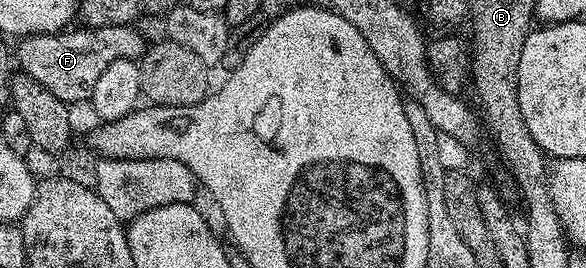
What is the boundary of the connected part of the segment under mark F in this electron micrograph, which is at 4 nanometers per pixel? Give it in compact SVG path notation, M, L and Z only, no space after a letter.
M133 24L100 25L97 27L67 28L60 33L34 33L21 38L16 45L16 65L23 74L36 79L56 99L67 103L85 102L100 75L104 75L108 63L116 59L133 61L144 52L142 37Z

